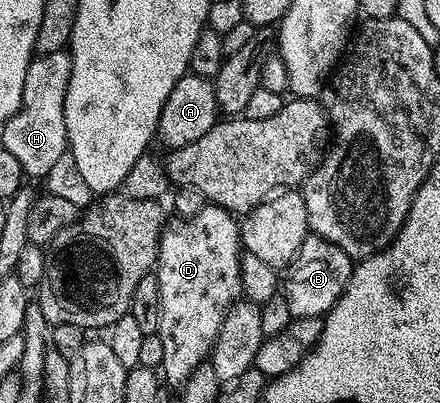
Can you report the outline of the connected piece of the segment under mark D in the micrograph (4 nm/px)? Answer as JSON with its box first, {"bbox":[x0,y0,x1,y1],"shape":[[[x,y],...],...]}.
{"bbox":[154,203,242,387],"shape":[[[208,203],[198,215],[176,219],[173,225],[172,222],[165,224],[164,232],[160,234],[154,275],[158,279],[158,299],[162,299],[158,311],[158,336],[162,339],[162,377],[167,384],[169,381],[175,387],[183,386],[189,375],[209,360],[229,309],[242,297],[241,256],[240,221],[227,209]]]}

